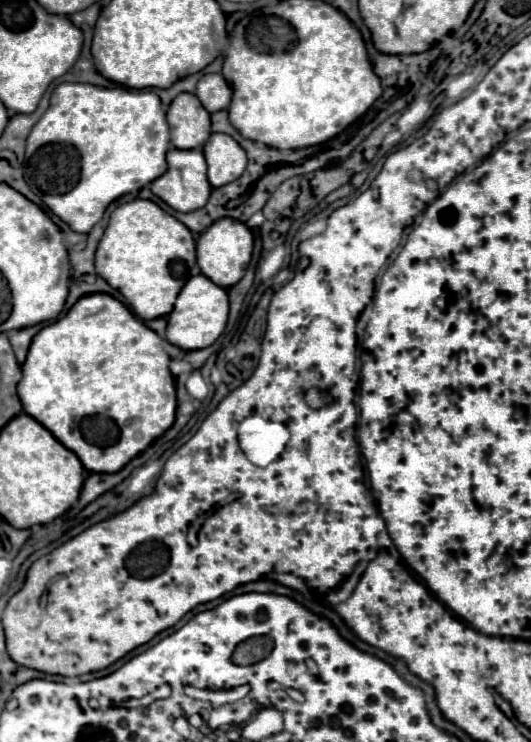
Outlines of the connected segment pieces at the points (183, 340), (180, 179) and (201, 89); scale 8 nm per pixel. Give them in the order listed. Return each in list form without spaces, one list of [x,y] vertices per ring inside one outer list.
[[[203,274],[193,276],[185,288],[179,292],[173,312],[167,318],[167,340],[183,350],[201,350],[211,346],[225,330],[229,314],[229,298],[227,292],[213,284]]]
[[[177,148],[169,150],[167,172],[151,182],[151,192],[179,212],[193,212],[197,208],[203,208],[205,200],[209,198],[211,184],[207,182],[207,168],[201,150],[177,150]]]
[[[205,74],[197,82],[195,96],[201,100],[207,112],[219,112],[231,102],[231,88],[221,74]]]

